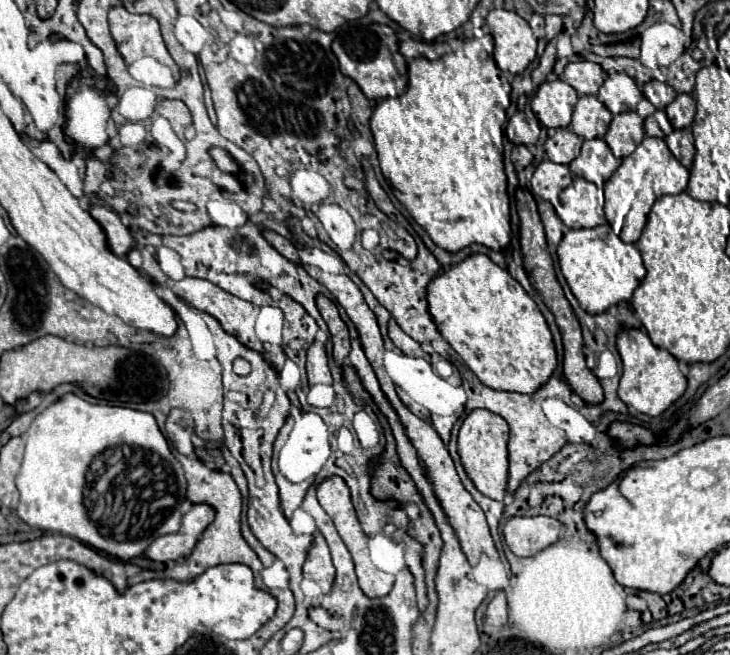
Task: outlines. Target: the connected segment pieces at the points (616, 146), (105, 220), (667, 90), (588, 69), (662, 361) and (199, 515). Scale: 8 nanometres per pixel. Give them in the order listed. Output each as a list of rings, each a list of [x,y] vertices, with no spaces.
[[[627,111],[613,117],[609,131],[605,135],[605,143],[611,147],[617,159],[623,159],[633,153],[633,149],[643,141],[643,137],[643,119],[635,111]]]
[[[93,205],[89,209],[89,213],[93,215],[93,219],[97,219],[101,223],[101,227],[107,233],[107,243],[109,249],[119,255],[119,257],[127,257],[127,253],[133,249],[135,245],[135,237],[131,235],[129,227],[125,227],[119,219],[119,215],[107,207],[107,205]]]
[[[649,81],[643,89],[643,95],[653,103],[655,109],[665,109],[677,97],[673,87],[669,87],[667,83],[659,83],[659,81]]]
[[[577,61],[565,67],[563,79],[579,93],[579,95],[597,95],[603,85],[603,69],[599,63]]]
[[[629,329],[621,331],[617,337],[617,349],[623,361],[623,375],[619,383],[619,399],[637,409],[639,413],[645,413],[649,417],[657,417],[663,411],[667,411],[687,389],[687,379],[679,371],[677,359],[665,351],[659,349],[651,343],[647,333],[639,329]]]
[[[197,503],[193,505],[181,521],[181,529],[175,535],[161,535],[157,537],[149,549],[145,551],[145,555],[153,561],[177,561],[181,557],[187,557],[193,551],[193,545],[197,545],[197,541],[203,531],[205,525],[209,525],[209,521],[213,521],[213,507],[205,505],[205,503]]]

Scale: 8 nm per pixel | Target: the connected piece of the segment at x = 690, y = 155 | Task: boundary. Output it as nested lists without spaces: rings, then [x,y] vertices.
[[[679,129],[673,131],[669,137],[665,137],[667,147],[671,149],[671,153],[677,157],[677,161],[683,167],[691,167],[693,159],[695,159],[695,145],[693,145],[693,133],[691,129]]]

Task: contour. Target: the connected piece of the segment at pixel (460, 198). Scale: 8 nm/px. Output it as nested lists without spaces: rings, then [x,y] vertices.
[[[490,35],[482,38],[468,38],[463,49],[445,55],[437,61],[429,61],[425,57],[417,57],[409,63],[409,85],[407,91],[401,97],[395,99],[383,99],[373,111],[371,117],[371,133],[375,139],[375,149],[379,155],[379,165],[383,176],[393,187],[393,195],[397,201],[411,213],[411,217],[429,233],[435,245],[449,253],[457,253],[463,247],[469,247],[473,243],[485,245],[493,251],[505,251],[511,243],[511,209],[509,209],[509,195],[507,195],[507,175],[503,165],[503,127],[507,123],[506,110],[511,103],[511,85],[505,75],[497,69],[493,58],[494,43]]]

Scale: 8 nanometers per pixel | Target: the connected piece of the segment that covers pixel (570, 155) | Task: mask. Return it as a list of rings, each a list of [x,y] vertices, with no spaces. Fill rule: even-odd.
[[[565,127],[565,129],[557,129],[555,135],[547,139],[545,153],[553,163],[567,165],[577,157],[577,153],[581,153],[581,145],[583,139],[575,135],[569,127]]]

